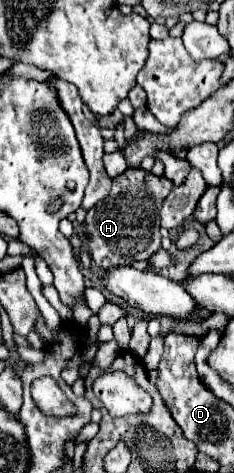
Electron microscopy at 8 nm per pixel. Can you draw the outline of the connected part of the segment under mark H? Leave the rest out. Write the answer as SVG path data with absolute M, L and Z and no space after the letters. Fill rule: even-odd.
M128 168L112 180L108 198L90 208L84 220L88 252L100 270L108 272L114 266L130 266L136 260L148 260L160 248L158 212L172 186L172 180L166 176L154 176L142 168Z

